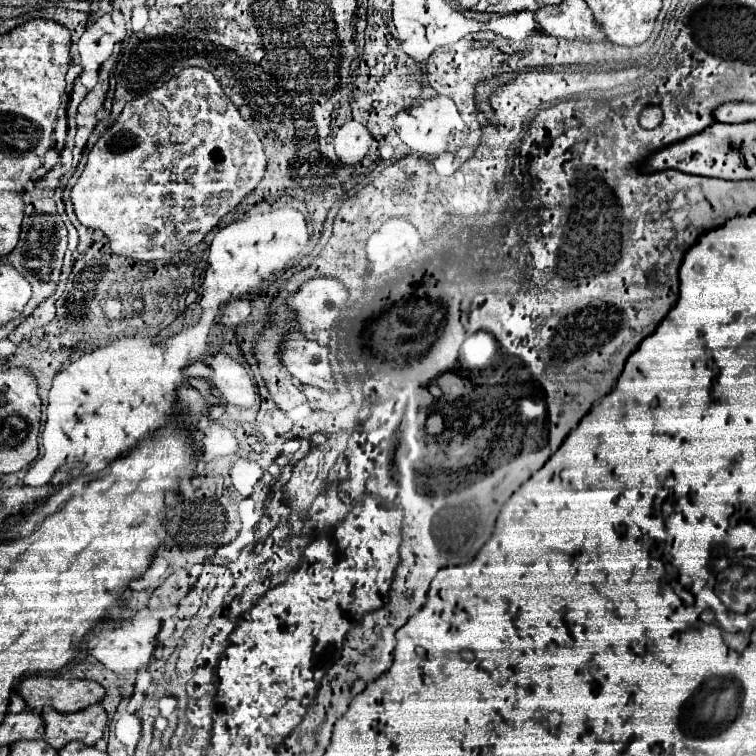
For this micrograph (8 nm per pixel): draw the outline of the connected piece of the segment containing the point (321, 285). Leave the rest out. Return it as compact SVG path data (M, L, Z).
M311 278L295 294L291 294L285 300L285 304L295 312L295 322L297 322L297 328L301 334L307 340L315 340L315 342L327 346L335 318L345 308L347 298L349 298L349 292L341 282L337 282L333 278Z

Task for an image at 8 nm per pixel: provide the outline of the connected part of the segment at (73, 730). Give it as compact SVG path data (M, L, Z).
M101 704L87 706L73 714L61 714L55 712L55 708L45 706L41 716L45 720L47 742L55 750L59 750L71 740L81 740L93 746L103 736L103 730L107 726L107 714Z

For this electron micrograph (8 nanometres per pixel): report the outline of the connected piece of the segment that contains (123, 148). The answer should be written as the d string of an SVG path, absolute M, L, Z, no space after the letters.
M185 68L161 88L125 104L117 122L89 152L87 166L71 188L73 212L83 226L103 232L115 254L145 262L167 260L199 244L227 212L257 188L265 166L259 136L221 92L215 76L203 68Z

